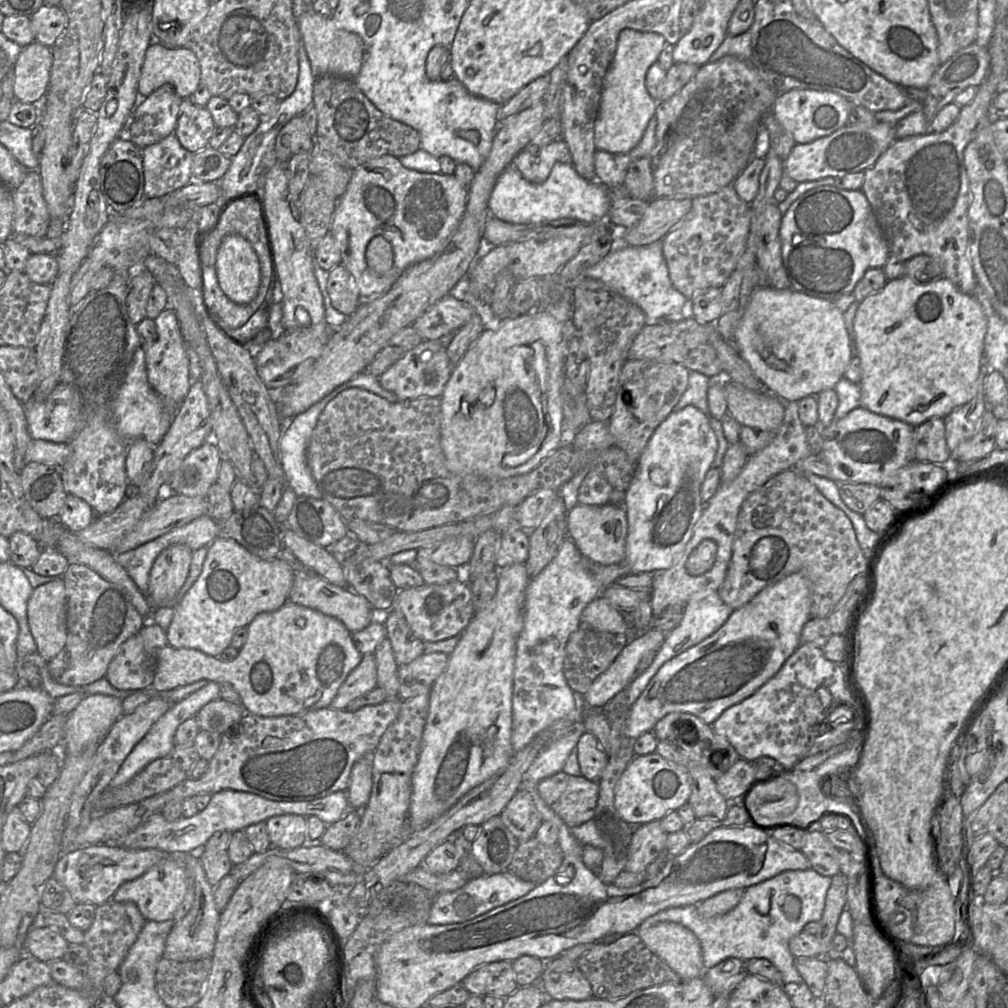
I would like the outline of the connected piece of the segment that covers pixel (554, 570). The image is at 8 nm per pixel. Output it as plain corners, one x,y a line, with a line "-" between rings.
567,536
558,554
538,576
530,580
525,591
523,605
524,625
516,643
513,677
512,748
516,753
530,744
539,733
551,725
561,727
553,731
554,742
537,755
523,774
522,787
536,787
544,778
561,772
568,756
575,750
579,738
586,732
582,725
582,708
584,706
580,702
579,696
568,685
563,672
565,648
568,639
581,625
580,618
584,608
598,596
601,596
601,592
604,589
599,581
587,570
586,561
589,560
580,553
574,541

